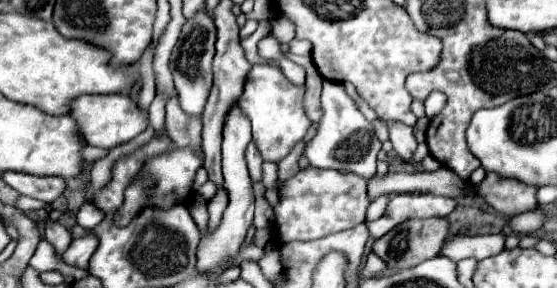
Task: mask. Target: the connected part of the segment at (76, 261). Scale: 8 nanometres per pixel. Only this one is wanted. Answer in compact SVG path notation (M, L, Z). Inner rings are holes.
M86 235L82 239L74 239L72 245L66 249L66 253L62 255L62 259L64 259L64 263L68 263L72 267L88 269L88 261L90 261L94 249L96 249L96 239L92 235Z

